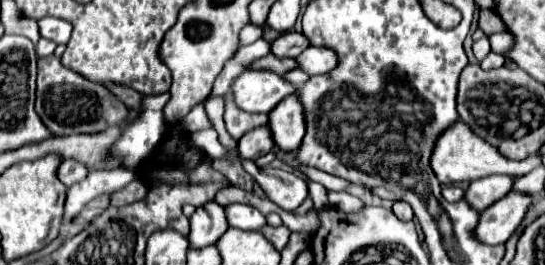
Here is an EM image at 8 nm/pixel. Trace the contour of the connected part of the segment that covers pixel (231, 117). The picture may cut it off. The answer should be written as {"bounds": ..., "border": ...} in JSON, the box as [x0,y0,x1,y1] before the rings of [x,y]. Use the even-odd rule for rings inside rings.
{"bounds":[225,97,267,141],"border":[[[229,97],[225,99],[225,127],[235,141],[239,141],[239,137],[243,137],[247,131],[257,129],[259,125],[265,125],[265,123],[267,123],[267,115],[245,113],[241,109],[235,109],[235,103]]]}

